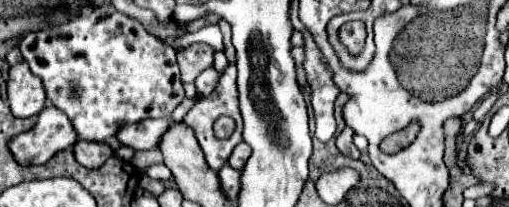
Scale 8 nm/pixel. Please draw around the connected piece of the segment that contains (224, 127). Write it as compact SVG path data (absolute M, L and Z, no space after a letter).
M222 117L218 119L218 123L214 123L214 135L218 135L218 139L228 139L232 133L234 133L234 119Z

